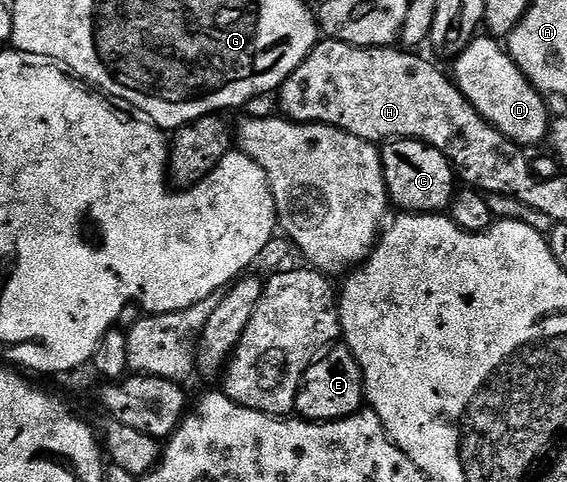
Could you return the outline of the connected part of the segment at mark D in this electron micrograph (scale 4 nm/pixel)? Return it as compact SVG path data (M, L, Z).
M478 36L467 44L467 48L456 58L452 59L451 77L463 92L463 96L477 111L484 116L492 126L503 136L507 136L522 148L537 146L541 141L548 139L551 134L551 113L546 95L533 87L529 77L515 64L515 60L509 55L508 49L498 39L492 36Z

